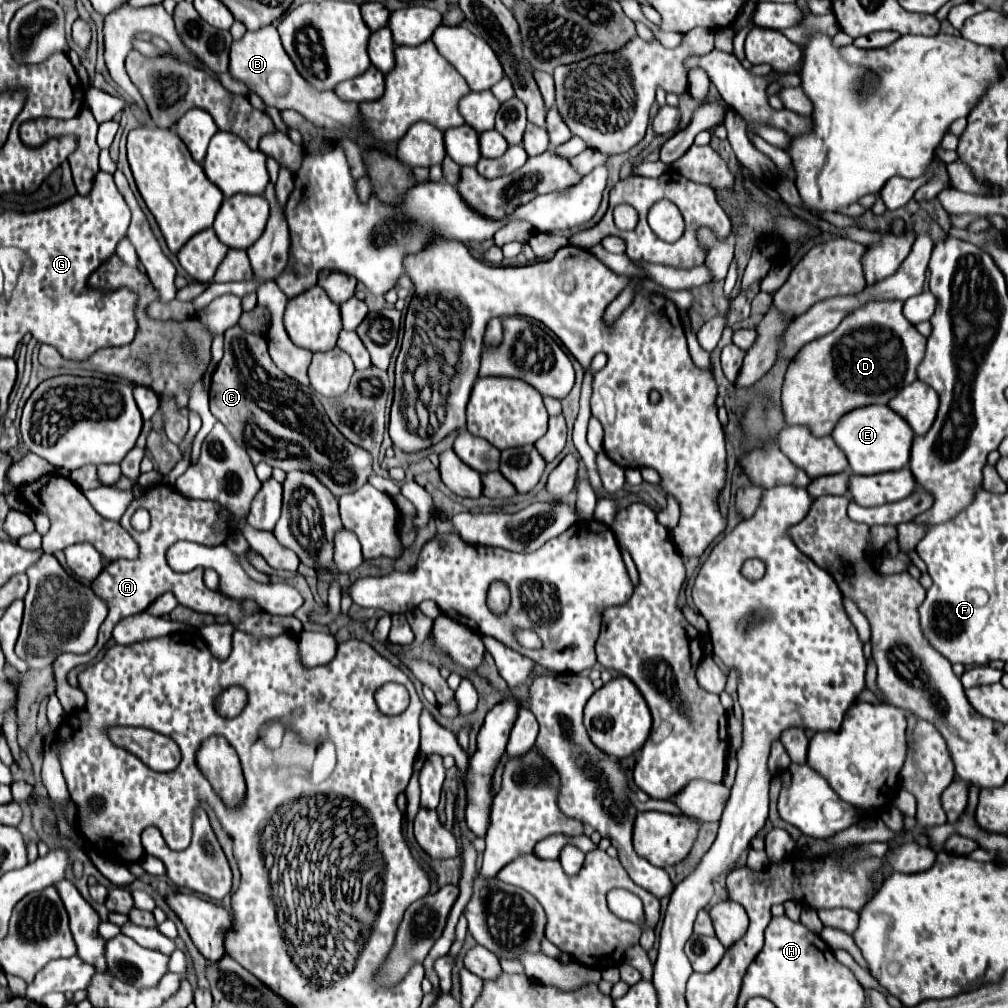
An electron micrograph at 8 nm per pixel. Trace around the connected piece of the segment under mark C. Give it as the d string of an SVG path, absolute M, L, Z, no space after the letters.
M238 325L228 329L224 333L224 357L218 363L214 375L212 375L212 387L210 387L210 411L218 421L224 423L224 427L232 433L234 441L242 445L250 459L256 463L266 461L272 467L280 467L284 471L300 469L314 473L336 497L342 497L346 493L356 491L360 485L364 485L372 473L372 455L364 451L362 447L356 447L344 435L332 425L328 419L322 403L318 401L312 387L304 387L284 375L270 359L266 339L262 335L252 335L242 331Z

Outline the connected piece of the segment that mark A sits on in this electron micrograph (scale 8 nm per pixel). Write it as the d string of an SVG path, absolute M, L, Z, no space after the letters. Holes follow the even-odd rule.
M156 483L148 489L144 489L142 497L140 499L134 499L130 503L130 507L126 509L126 513L122 515L120 519L120 525L132 535L132 539L140 545L140 555L138 559L134 561L126 561L126 559L120 559L120 561L114 561L110 565L106 565L102 569L102 573L98 575L98 579L90 585L92 591L96 591L96 595L100 595L106 603L108 603L108 617L106 621L102 623L100 627L100 633L98 633L98 643L94 645L92 651L84 653L84 655L74 655L74 653L64 653L64 655L58 655L54 659L54 673L56 673L56 695L60 700L62 707L66 713L72 713L75 710L81 709L86 703L86 696L83 691L78 687L69 685L66 679L66 673L70 669L74 669L76 665L86 665L90 663L98 651L106 645L106 641L112 637L112 629L114 625L124 619L124 617L130 617L130 615L136 615L136 613L142 613L144 609L148 609L148 605L158 599L162 593L170 591L180 605L188 607L188 609L194 609L194 611L200 611L200 613L210 613L210 615L226 615L230 617L238 629L246 631L248 633L248 617L242 615L240 611L240 601L234 601L234 599L226 599L222 597L220 593L216 591L210 591L204 581L202 581L202 573L204 569L202 567L196 567L192 569L190 573L174 573L168 565L166 565L166 549L170 545L174 545L176 541L196 541L200 545L222 545L226 541L226 535L216 535L214 533L214 527L218 523L218 513L220 513L222 505L220 503L214 503L214 501L192 501L184 495L180 495L176 491L174 485L166 485L166 483ZM144 507L148 513L150 513L150 519L152 519L152 525L148 531L140 533L136 529L132 529L130 525L130 517L136 509Z

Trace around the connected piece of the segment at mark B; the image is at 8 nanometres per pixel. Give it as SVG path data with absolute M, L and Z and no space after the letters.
M274 25L262 27L254 33L248 31L240 41L232 43L228 71L236 81L246 83L246 87L254 91L268 107L276 107L278 111L292 109L320 127L346 129L346 133L350 133L352 129L352 135L354 129L360 125L360 113L356 103L344 103L336 97L334 91L316 91L312 85L306 83L304 77L298 75L294 63L290 61L280 43L280 35Z

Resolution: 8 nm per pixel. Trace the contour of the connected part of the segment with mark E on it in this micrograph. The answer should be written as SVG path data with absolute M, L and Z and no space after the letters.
M868 405L844 415L842 423L834 427L832 439L842 449L850 463L850 469L856 475L876 475L884 471L898 471L908 465L914 431L890 407Z

